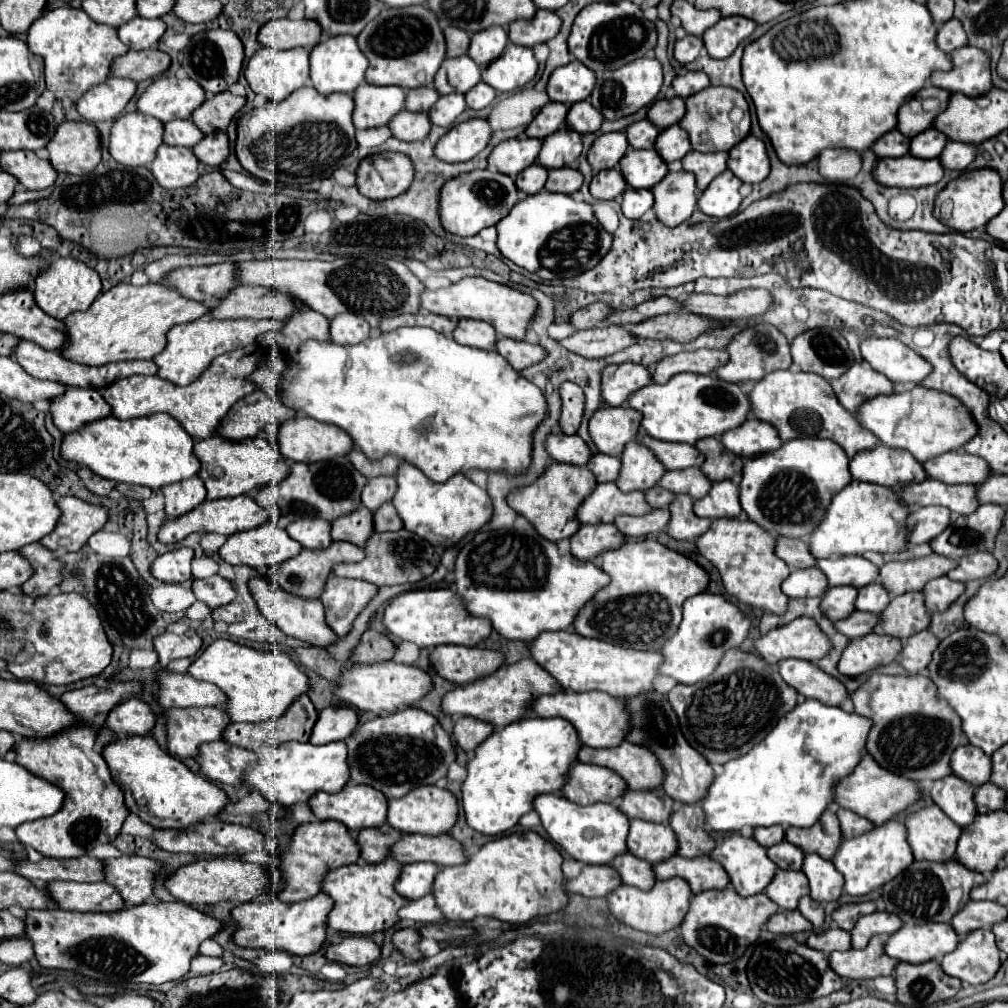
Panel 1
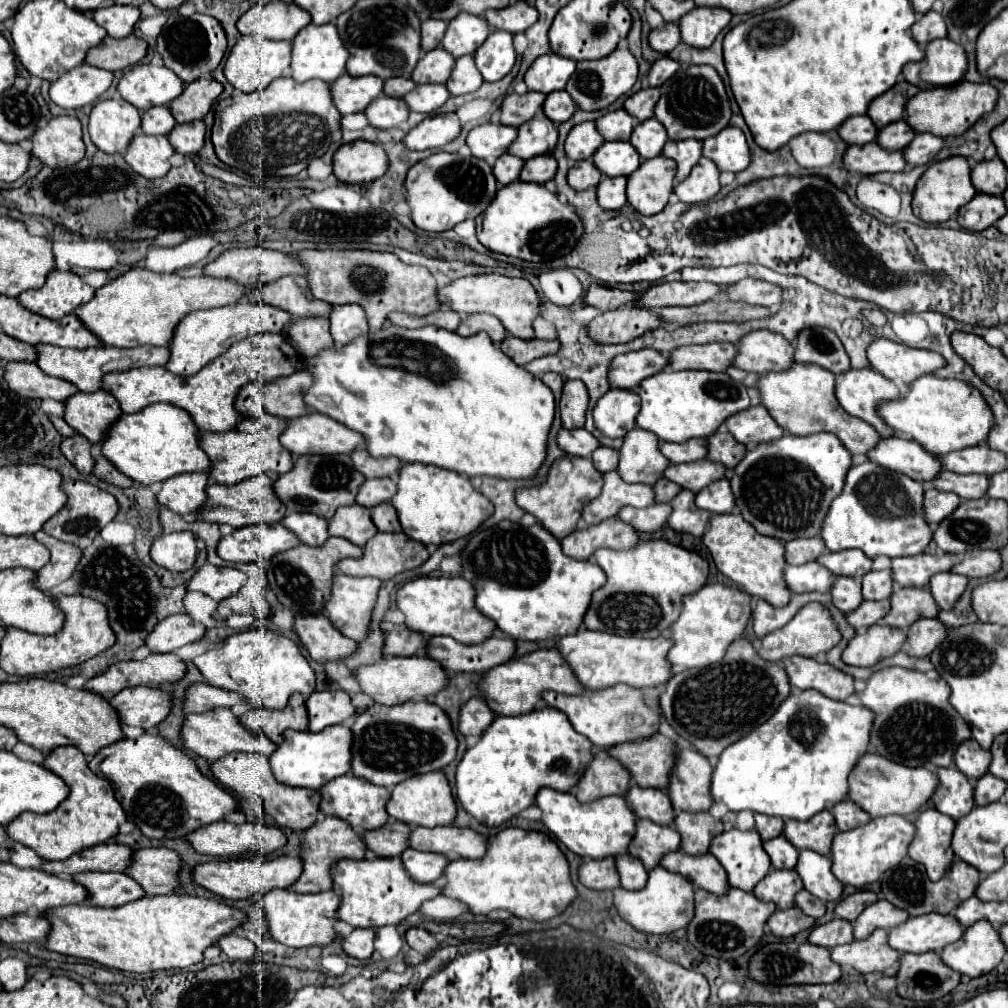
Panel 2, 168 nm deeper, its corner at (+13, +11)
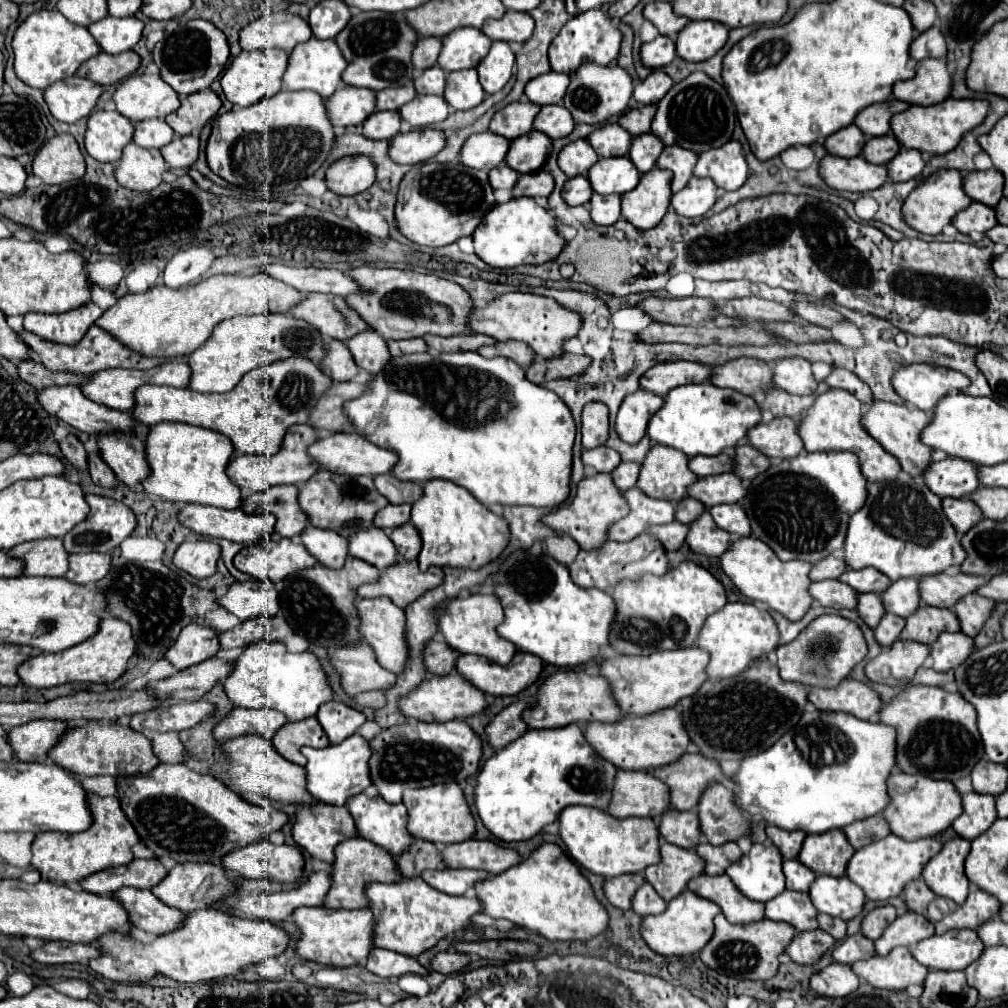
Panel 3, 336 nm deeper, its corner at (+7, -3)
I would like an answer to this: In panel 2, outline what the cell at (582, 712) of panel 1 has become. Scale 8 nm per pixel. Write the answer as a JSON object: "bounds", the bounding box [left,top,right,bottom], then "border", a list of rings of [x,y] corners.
{"bounds":[544,684,660,748],"border":[[[618,684],[606,690],[588,690],[580,696],[568,696],[558,692],[544,692],[544,702],[552,708],[562,710],[576,732],[586,736],[596,748],[612,748],[624,742],[646,740],[658,732],[660,712],[644,702],[644,694],[638,688]]]}

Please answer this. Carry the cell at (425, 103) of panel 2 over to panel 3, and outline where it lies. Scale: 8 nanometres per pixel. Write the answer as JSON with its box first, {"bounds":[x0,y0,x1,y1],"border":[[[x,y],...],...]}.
{"bounds":[400,96,450,128],"border":[[[416,96],[412,102],[400,108],[400,114],[408,126],[420,128],[446,120],[450,114],[450,106],[442,96]]]}

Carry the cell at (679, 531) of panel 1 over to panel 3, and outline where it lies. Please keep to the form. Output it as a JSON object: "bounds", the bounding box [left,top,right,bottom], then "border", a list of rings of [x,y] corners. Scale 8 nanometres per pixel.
{"bounds":[686,510,732,556],"border":[[[704,510],[692,524],[686,536],[686,544],[698,552],[698,554],[706,554],[706,556],[722,556],[728,546],[730,546],[732,534],[718,528],[710,516],[708,510]]]}

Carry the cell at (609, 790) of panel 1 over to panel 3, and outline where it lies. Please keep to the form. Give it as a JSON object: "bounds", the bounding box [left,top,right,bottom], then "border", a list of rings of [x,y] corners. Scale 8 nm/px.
{"bounds":[606,770,670,820],"border":[[[618,770],[612,786],[612,798],[606,812],[614,818],[628,818],[628,816],[646,816],[658,820],[658,812],[666,812],[670,808],[668,802],[668,786],[642,770]]]}

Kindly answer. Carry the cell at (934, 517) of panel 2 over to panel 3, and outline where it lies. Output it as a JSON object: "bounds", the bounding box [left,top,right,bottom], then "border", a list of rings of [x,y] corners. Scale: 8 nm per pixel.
{"bounds":[942,498,982,534],"border":[[[944,498],[942,508],[958,534],[968,532],[978,520],[982,520],[980,508],[968,498]]]}

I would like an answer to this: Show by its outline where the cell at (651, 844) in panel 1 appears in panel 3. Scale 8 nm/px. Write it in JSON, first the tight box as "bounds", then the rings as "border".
{"bounds":[646,842,704,902],"border":[[[670,842],[660,844],[660,862],[646,868],[646,880],[668,902],[686,890],[688,880],[704,872],[704,862],[694,850],[674,846]]]}

